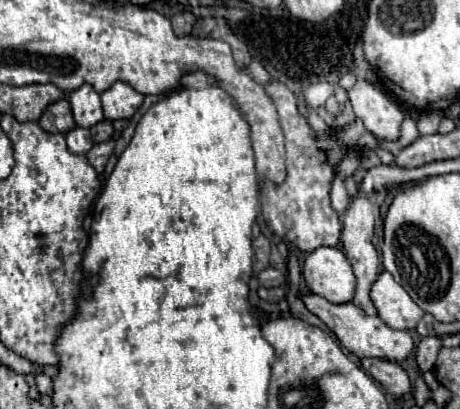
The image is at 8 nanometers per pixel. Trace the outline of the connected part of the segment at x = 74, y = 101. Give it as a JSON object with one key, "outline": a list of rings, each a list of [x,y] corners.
{"outline":[[[83,84],[79,90],[71,92],[69,104],[73,110],[73,118],[75,118],[77,126],[81,126],[81,128],[91,128],[103,120],[99,94],[89,84]]]}

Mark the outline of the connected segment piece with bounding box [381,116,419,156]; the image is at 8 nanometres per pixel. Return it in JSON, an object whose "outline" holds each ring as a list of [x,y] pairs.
{"outline":[[[407,116],[405,122],[403,122],[403,128],[401,128],[401,138],[399,138],[397,142],[383,142],[383,140],[381,140],[381,144],[383,144],[385,150],[389,150],[389,152],[395,156],[399,150],[403,150],[405,146],[409,146],[417,136],[419,136],[419,132],[417,132],[417,122]]]}

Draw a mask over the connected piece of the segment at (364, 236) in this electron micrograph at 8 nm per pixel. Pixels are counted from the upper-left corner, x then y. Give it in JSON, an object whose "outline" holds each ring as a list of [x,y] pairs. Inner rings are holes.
{"outline":[[[355,196],[347,208],[347,212],[343,214],[343,232],[341,232],[341,244],[343,244],[343,250],[345,250],[345,256],[349,258],[351,266],[353,266],[353,272],[355,272],[355,280],[357,280],[357,286],[355,286],[355,296],[353,296],[353,304],[359,306],[361,310],[365,310],[369,316],[375,316],[377,310],[369,298],[369,290],[371,290],[371,284],[377,280],[379,276],[379,256],[377,256],[377,250],[375,246],[371,244],[371,238],[373,238],[373,230],[375,230],[375,204],[367,198],[367,196]]]}

